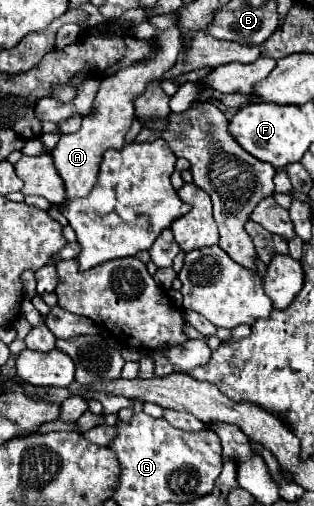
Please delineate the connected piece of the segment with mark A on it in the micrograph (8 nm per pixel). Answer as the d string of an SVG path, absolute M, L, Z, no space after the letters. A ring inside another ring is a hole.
M176 27L158 31L156 45L158 45L158 53L152 61L148 61L144 65L132 65L130 69L118 71L114 77L102 79L100 91L96 95L94 111L84 117L80 131L76 131L74 135L60 135L60 141L52 149L52 159L54 159L56 171L62 177L64 187L66 187L64 203L78 199L78 197L86 197L92 191L92 187L98 181L98 171L100 171L102 155L106 149L124 147L124 135L130 129L130 123L134 121L134 99L146 89L148 81L152 81L154 77L162 77L162 73L166 73L166 69L170 69L170 65L174 65L178 53L182 49L180 31Z

